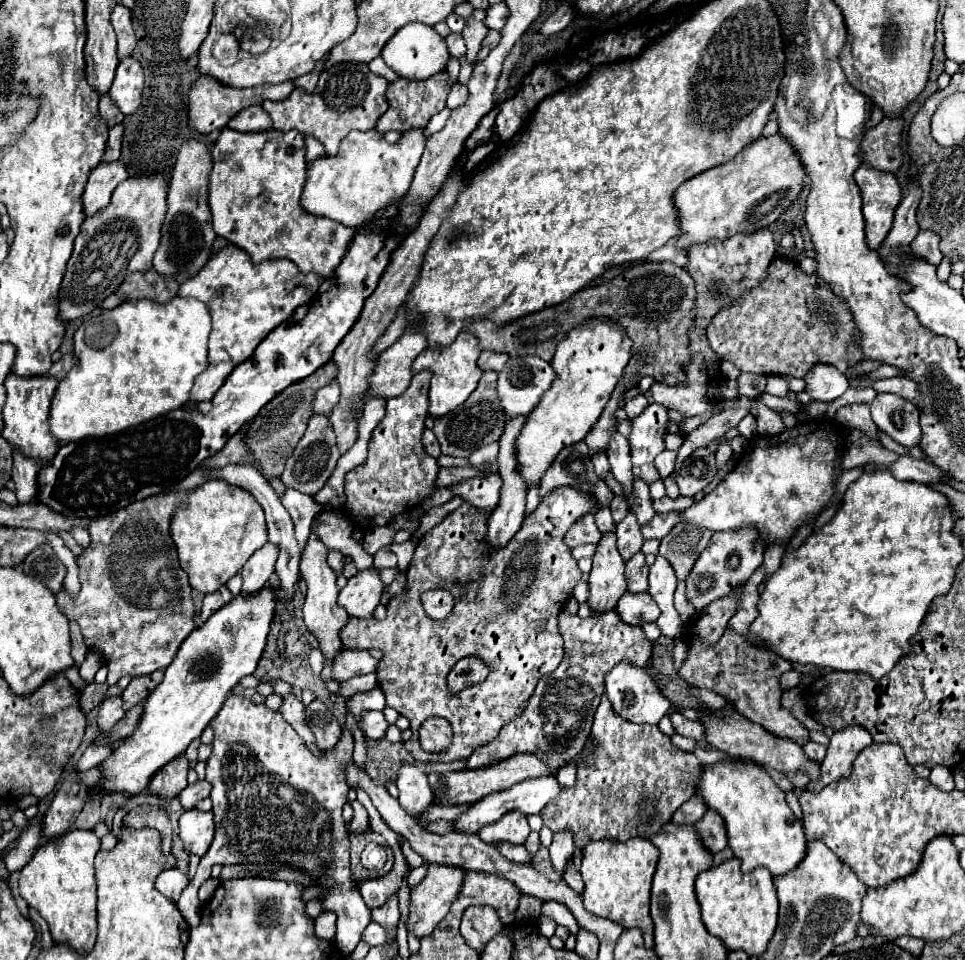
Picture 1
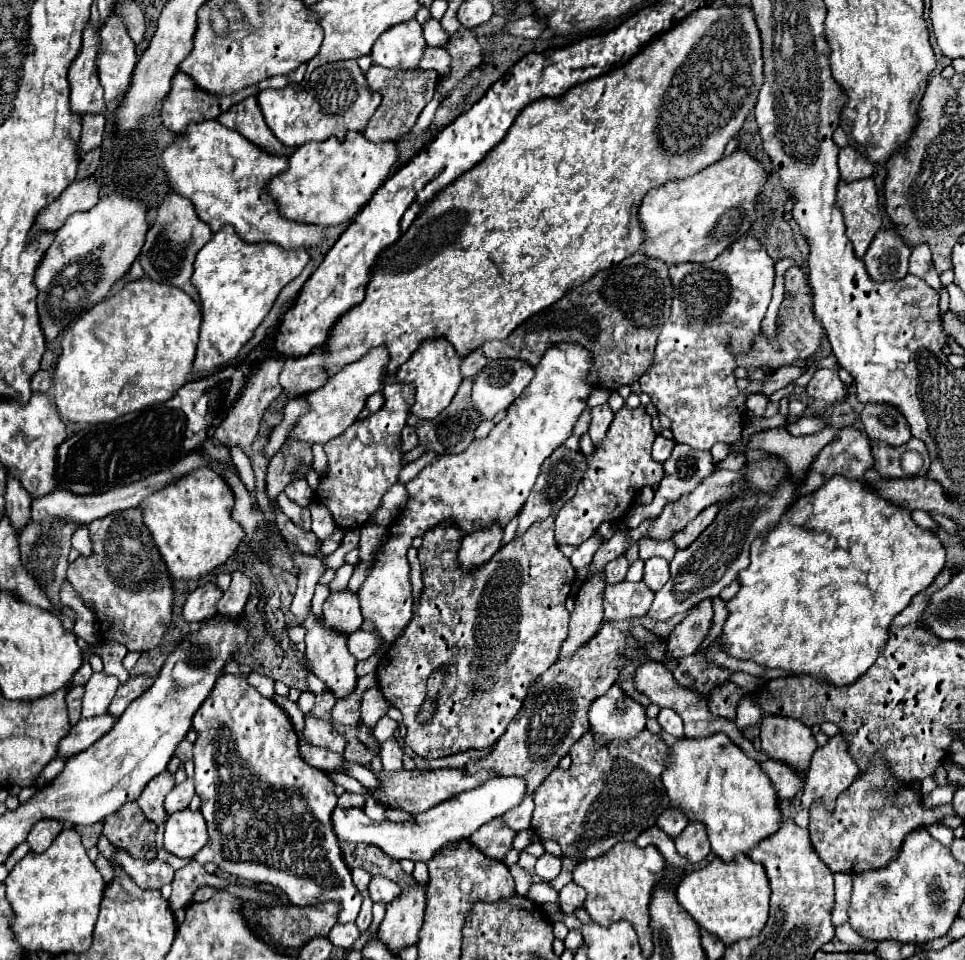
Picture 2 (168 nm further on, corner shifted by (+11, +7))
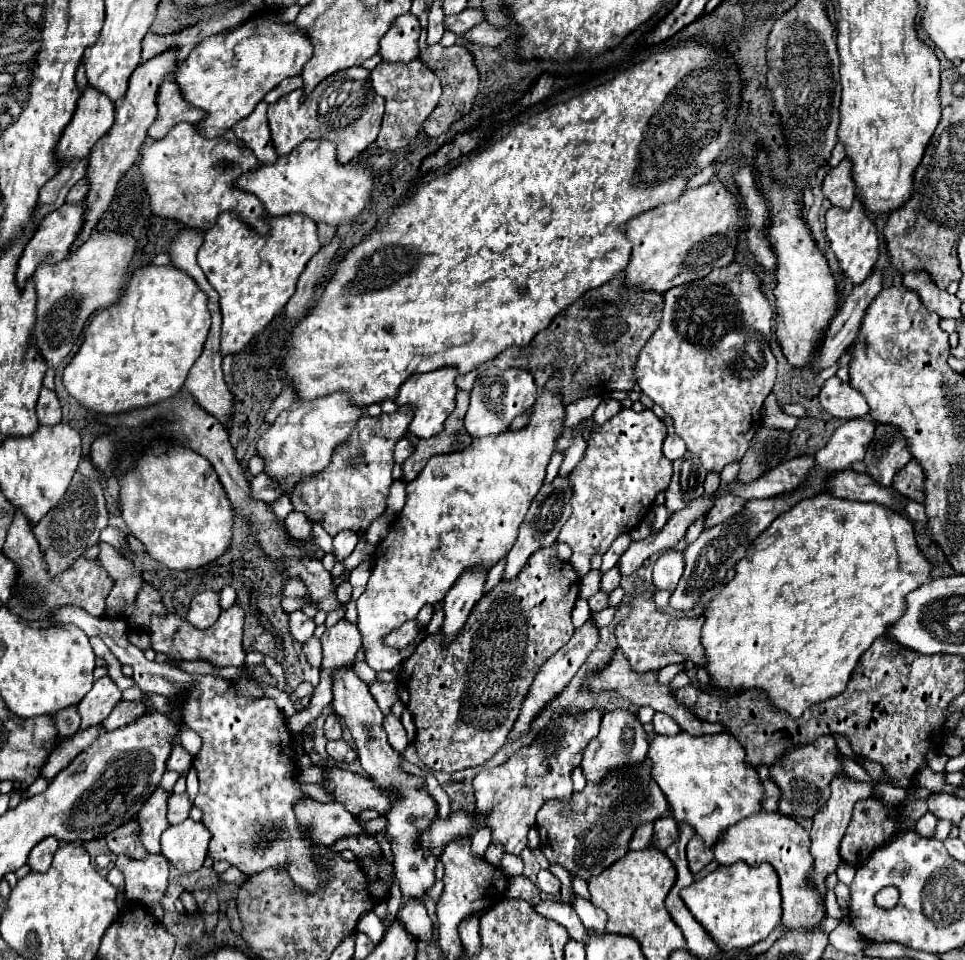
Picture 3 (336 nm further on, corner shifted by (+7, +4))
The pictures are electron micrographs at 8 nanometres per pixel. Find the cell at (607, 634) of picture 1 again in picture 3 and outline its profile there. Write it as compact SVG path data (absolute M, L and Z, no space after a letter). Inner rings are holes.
M595 709L583 715L559 715L549 729L531 745L521 749L507 763L485 769L473 779L477 797L477 815L491 829L491 843L501 843L507 853L519 855L527 845L527 831L535 825L535 815L549 799L569 801L573 795L571 771L581 763L583 751L599 733L603 711Z

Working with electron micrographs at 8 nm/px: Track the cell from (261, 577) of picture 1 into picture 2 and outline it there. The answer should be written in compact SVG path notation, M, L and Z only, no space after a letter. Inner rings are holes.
M237 570L237 574L233 574L231 586L227 592L223 592L221 600L217 602L217 614L225 614L229 618L237 618L249 598L251 592L251 580L249 576L241 574L241 570Z

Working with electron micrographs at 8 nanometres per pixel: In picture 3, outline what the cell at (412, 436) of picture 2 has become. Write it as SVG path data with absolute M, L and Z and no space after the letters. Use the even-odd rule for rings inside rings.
M403 437L397 445L395 445L395 463L403 463L409 455L413 453L413 447L411 447L411 443L409 443L409 439L407 437Z

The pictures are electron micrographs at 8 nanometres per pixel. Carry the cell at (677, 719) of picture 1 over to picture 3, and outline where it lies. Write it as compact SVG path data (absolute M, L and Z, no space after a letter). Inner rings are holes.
M655 713L651 723L653 723L655 733L659 733L659 735L677 735L681 731L679 725L669 715L665 715L665 713Z

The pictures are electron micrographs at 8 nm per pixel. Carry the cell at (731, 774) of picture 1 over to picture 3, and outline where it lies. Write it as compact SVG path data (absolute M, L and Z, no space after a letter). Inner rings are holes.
M681 731L673 737L655 735L653 741L649 743L649 759L653 763L651 777L665 793L665 799L673 811L675 821L687 821L695 829L695 833L705 841L705 845L709 845L709 847L723 835L723 831L729 825L735 825L737 821L745 819L747 815L761 811L763 785L757 781L755 769L747 767L745 749L729 733L693 737L685 731Z

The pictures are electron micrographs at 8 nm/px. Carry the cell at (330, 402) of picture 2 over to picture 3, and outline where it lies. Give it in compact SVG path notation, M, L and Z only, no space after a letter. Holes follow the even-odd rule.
M333 393L313 401L295 401L275 419L275 423L257 441L257 455L265 461L263 473L277 481L281 491L281 477L287 475L289 485L287 493L283 491L283 495L291 495L297 483L301 483L305 477L313 477L329 465L333 449L349 437L361 413L363 409L351 405L345 393Z

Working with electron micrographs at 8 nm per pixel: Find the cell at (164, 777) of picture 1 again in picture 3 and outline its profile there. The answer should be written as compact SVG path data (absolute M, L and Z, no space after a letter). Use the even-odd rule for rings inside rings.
M157 787L153 797L149 797L149 801L141 807L141 813L137 813L141 843L145 845L145 849L149 853L159 853L161 851L159 839L161 839L161 833L169 827L167 799L169 799L169 793L163 791L161 787Z

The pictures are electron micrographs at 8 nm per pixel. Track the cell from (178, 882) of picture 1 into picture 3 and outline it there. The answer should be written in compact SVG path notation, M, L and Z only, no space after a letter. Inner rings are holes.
M119 855L115 867L125 875L127 897L145 905L159 903L167 891L169 861L163 855L147 855L145 859L129 859Z

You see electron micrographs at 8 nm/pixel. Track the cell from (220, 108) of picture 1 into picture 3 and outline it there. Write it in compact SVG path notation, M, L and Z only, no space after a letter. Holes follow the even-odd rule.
M165 79L161 83L161 93L157 93L157 119L149 127L147 135L151 139L163 139L171 127L177 123L197 123L205 113L193 105L189 105L173 79Z

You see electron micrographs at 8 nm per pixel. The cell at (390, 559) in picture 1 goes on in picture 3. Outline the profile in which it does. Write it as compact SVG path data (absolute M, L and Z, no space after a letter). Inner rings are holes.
M314 523L312 527L312 539L320 549L325 553L331 553L333 551L331 537L319 523Z

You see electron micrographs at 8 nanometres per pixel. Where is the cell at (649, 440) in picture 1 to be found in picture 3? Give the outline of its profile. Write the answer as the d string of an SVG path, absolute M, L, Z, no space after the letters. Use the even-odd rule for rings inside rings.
M621 409L609 423L591 427L585 457L569 475L573 513L557 539L573 549L569 563L579 577L591 571L591 555L607 553L619 535L637 527L655 503L655 497L667 489L673 467L661 451L665 435L665 423L649 409L641 413Z

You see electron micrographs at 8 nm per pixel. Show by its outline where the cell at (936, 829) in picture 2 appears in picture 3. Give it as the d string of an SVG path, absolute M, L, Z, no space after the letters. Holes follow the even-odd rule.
M925 813L925 815L917 821L917 833L919 833L921 837L929 837L929 835L933 835L935 825L937 825L937 817L931 815L931 813Z

